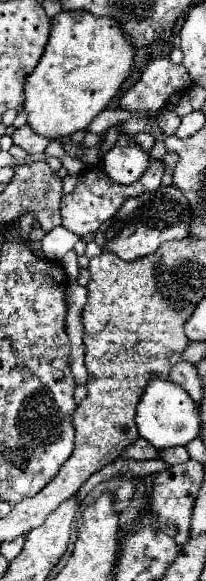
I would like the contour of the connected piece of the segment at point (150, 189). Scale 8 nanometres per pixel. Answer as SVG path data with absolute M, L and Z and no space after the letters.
M154 159L154 161L148 165L148 169L144 171L144 175L142 175L136 183L132 183L132 185L120 185L120 183L110 181L104 169L100 169L100 167L86 167L86 169L80 173L74 191L62 197L62 205L60 205L62 225L64 225L66 229L70 229L72 233L76 233L78 237L92 235L104 221L108 221L110 217L114 217L114 213L122 207L122 203L124 203L126 199L140 197L142 193L154 193L154 191L160 187L160 183L162 183L164 169L166 169L164 161Z

